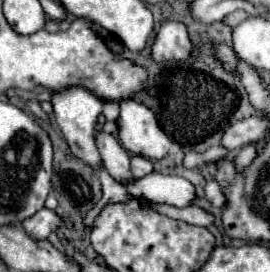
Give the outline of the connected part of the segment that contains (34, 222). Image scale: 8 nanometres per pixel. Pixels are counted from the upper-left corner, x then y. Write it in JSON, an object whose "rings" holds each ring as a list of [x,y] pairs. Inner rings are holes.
{"rings":[[[41,209],[35,217],[23,221],[23,229],[27,231],[27,235],[29,235],[31,239],[41,241],[41,239],[47,239],[49,233],[57,231],[63,223],[65,223],[63,217],[59,217],[55,211],[51,211],[51,209]]]}

